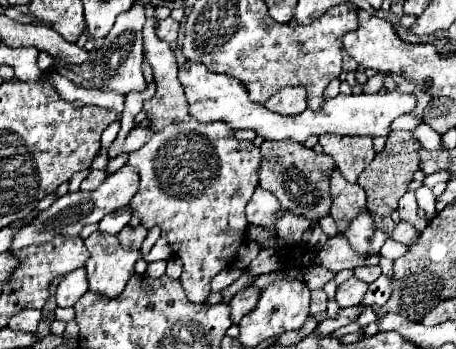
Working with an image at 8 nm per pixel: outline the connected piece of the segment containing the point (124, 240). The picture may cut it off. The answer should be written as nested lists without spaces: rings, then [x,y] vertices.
[[[126,226],[126,228],[122,228],[122,232],[118,232],[116,236],[118,236],[118,240],[120,240],[120,244],[124,246],[124,248],[140,248],[142,246],[142,240],[146,238],[146,228],[144,226],[136,226],[136,228],[130,228],[130,226]]]

